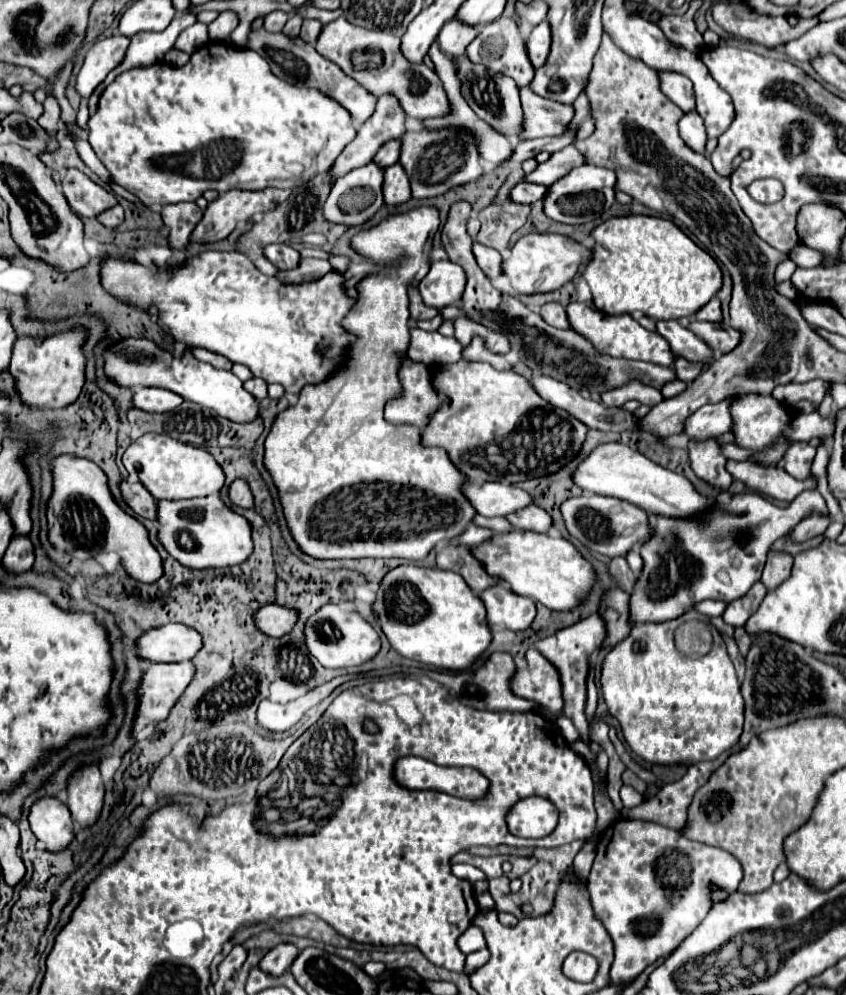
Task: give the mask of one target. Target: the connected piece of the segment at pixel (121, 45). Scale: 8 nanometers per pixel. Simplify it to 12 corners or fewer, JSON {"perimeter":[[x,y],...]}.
{"perimeter":[[119,34],[91,46],[75,80],[89,98],[123,62],[129,38]]}

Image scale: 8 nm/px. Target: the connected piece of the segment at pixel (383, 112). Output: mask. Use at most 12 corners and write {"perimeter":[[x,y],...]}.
{"perimeter":[[383,96],[333,164],[335,178],[373,160],[405,132],[397,98]]}

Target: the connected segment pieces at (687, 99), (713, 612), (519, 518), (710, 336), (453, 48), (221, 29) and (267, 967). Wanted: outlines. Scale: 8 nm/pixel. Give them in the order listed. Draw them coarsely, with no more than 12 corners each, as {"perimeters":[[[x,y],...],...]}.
{"perimeters":[[[659,72],[661,90],[685,112],[695,110],[693,86],[675,72]],[[705,600],[695,606],[707,616],[721,616],[727,602]],[[535,504],[509,514],[515,530],[549,532],[551,516]],[[695,322],[689,330],[715,354],[727,354],[741,342],[717,322]],[[461,20],[447,22],[439,32],[445,54],[463,56],[479,36],[477,26]],[[221,12],[209,24],[211,40],[227,40],[237,28],[235,12]],[[279,944],[263,956],[259,968],[279,976],[299,950],[293,944]]]}

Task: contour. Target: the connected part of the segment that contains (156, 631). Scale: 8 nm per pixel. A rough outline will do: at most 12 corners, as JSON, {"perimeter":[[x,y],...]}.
{"perimeter":[[183,624],[135,640],[147,662],[191,660],[201,636]]}

